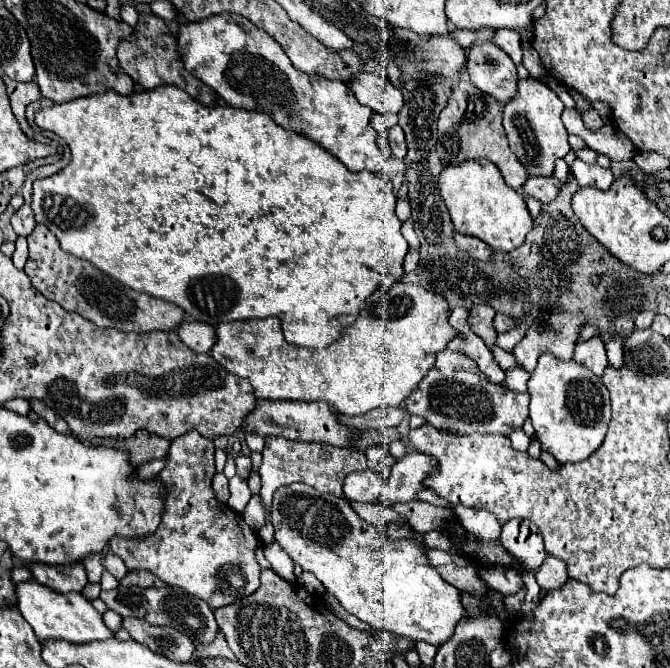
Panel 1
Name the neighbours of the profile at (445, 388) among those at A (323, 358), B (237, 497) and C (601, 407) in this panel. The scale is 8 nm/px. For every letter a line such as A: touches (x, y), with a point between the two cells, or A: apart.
A: touches (425, 376)
B: apart
C: touches (528, 404)

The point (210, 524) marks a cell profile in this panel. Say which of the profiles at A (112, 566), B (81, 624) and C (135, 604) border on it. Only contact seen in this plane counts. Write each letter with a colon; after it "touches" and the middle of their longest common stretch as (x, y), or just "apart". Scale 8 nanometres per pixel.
A: touches (121, 559)
B: apart
C: touches (192, 595)

